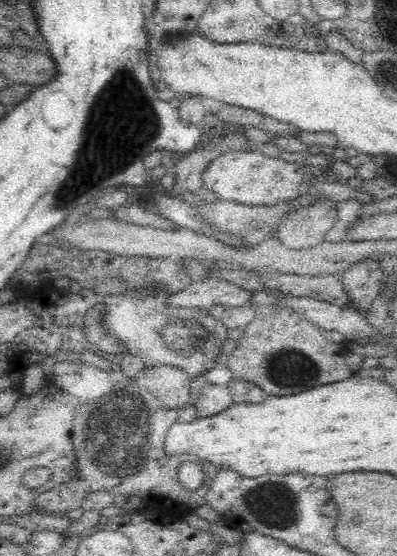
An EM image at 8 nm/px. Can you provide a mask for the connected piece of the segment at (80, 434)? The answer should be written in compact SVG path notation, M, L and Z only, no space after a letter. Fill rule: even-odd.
M124 353L120 365L122 379L112 390L102 397L90 400L75 411L72 428L74 446L74 469L68 481L52 487L48 491L37 492L32 499L30 511L63 514L81 507L84 497L98 491L115 495L134 495L144 499L170 499L188 510L205 506L205 495L218 466L198 459L190 454L180 454L166 460L163 441L171 422L189 422L198 417L193 403L174 409L162 409L160 400L137 382L137 374L144 366L144 361L135 354ZM182 462L196 462L204 471L204 481L195 491L189 491L179 482L178 466ZM193 494L200 495L200 501L190 501Z

